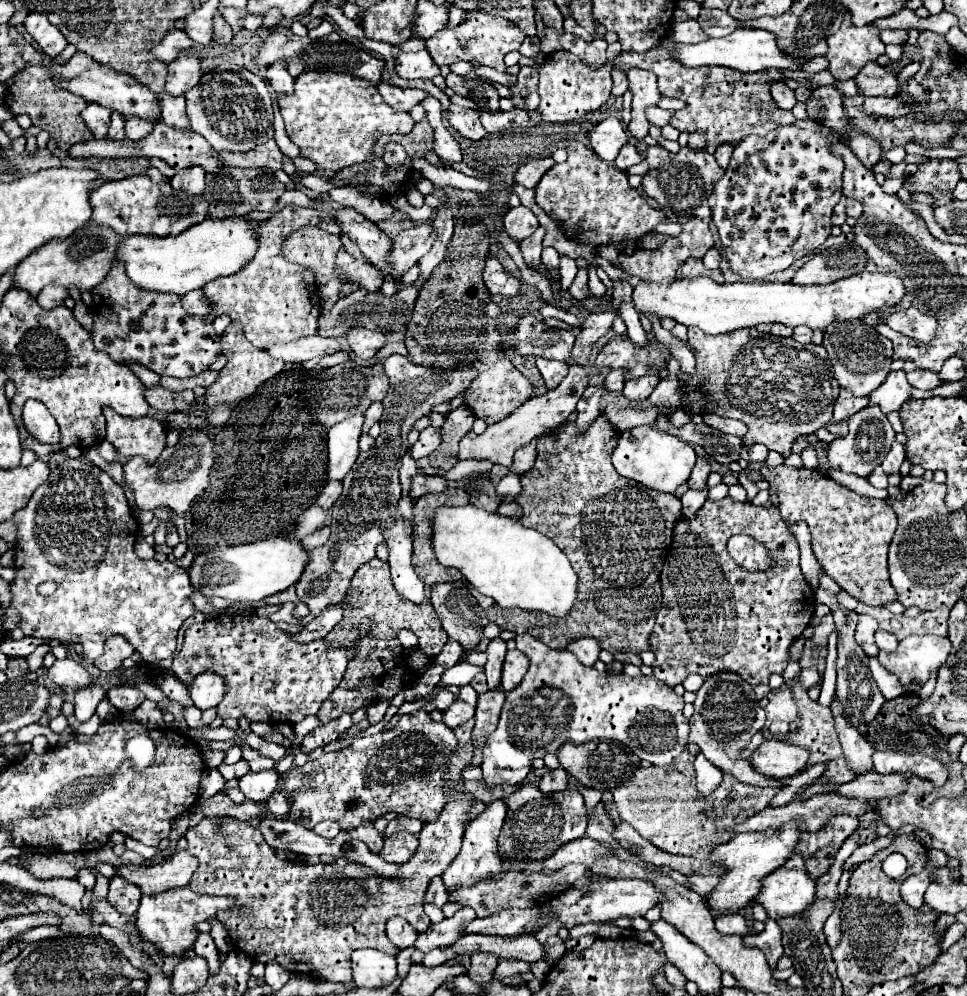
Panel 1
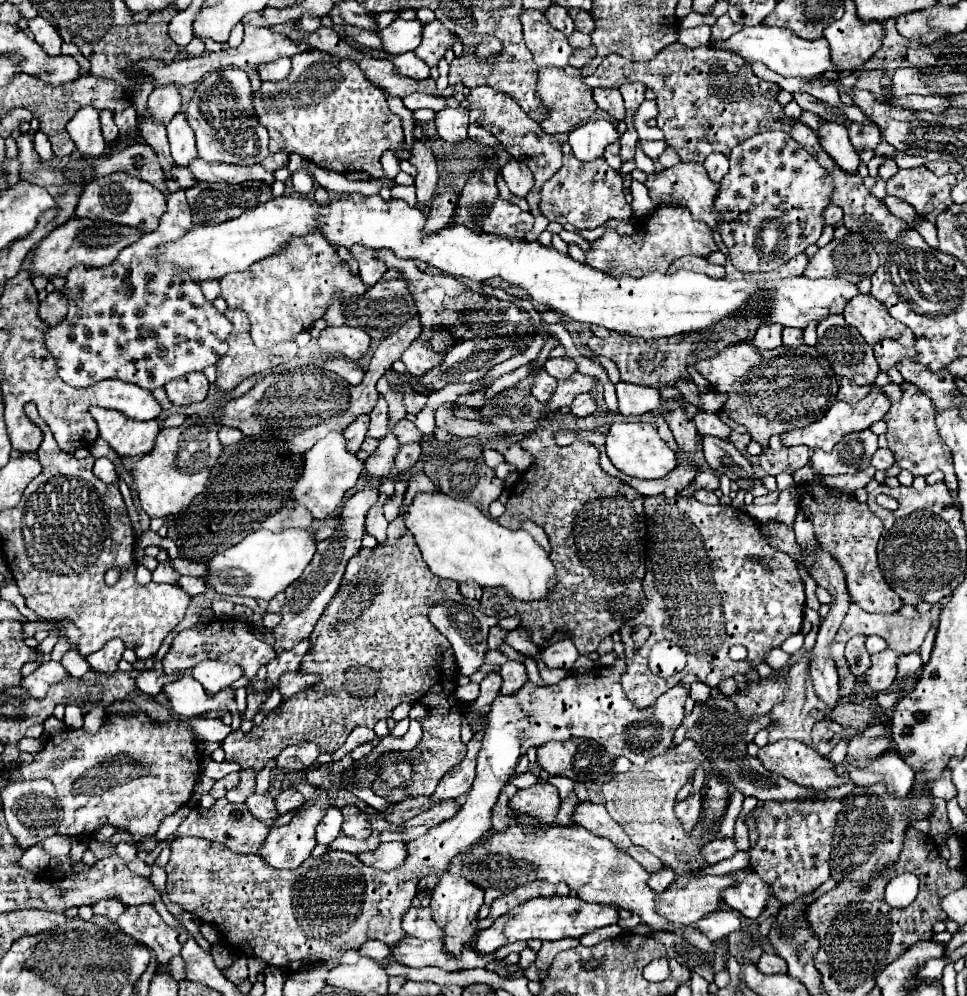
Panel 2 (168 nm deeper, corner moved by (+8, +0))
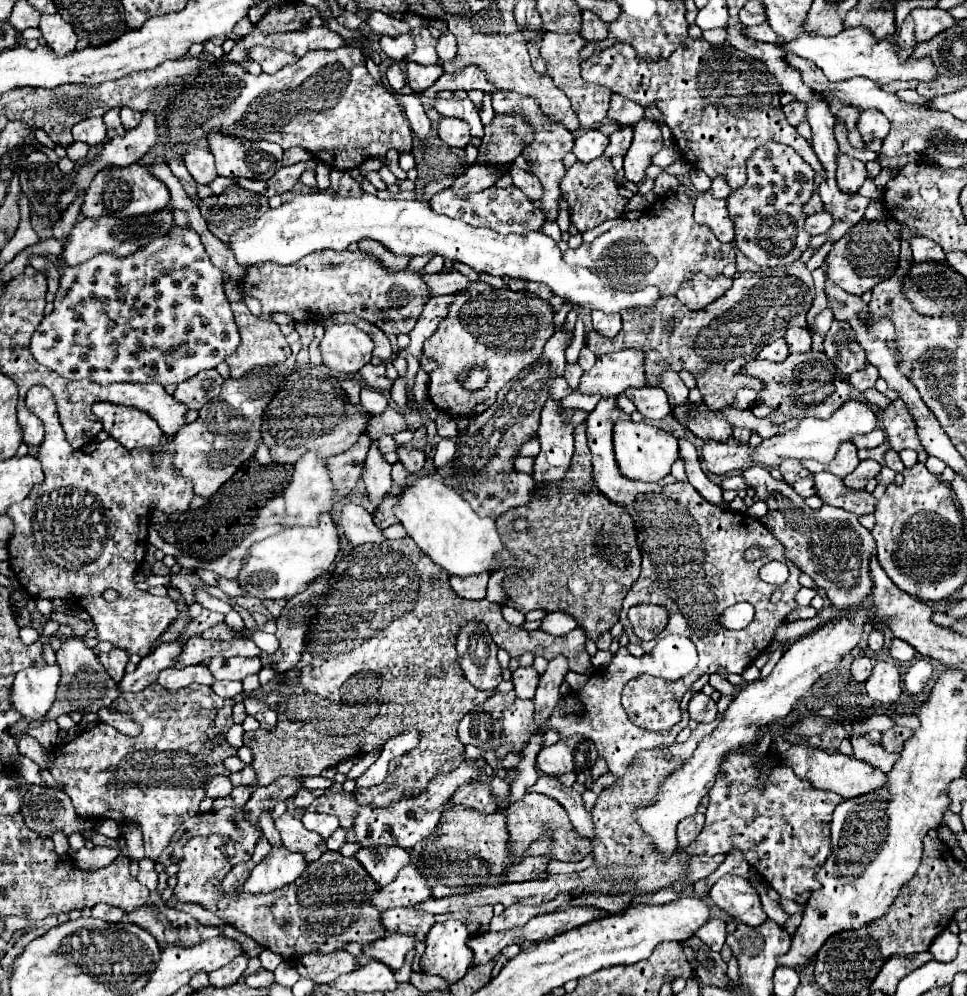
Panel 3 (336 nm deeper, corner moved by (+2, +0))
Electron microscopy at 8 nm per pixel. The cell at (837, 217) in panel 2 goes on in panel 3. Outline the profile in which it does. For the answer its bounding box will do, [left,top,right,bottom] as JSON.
[806,212,834,236]

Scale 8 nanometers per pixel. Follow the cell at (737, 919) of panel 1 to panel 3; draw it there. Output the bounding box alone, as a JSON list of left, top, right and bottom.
[696,918,726,950]

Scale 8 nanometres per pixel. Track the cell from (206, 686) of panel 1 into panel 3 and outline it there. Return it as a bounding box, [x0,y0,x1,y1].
[208,658,262,680]

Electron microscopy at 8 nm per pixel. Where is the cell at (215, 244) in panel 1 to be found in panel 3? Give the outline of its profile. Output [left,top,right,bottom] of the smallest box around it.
[228,192,662,314]

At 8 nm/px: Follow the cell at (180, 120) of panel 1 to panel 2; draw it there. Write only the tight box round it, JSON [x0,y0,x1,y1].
[166,114,198,166]

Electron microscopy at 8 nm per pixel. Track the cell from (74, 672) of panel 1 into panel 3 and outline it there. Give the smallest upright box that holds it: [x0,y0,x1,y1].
[12,666,60,720]

